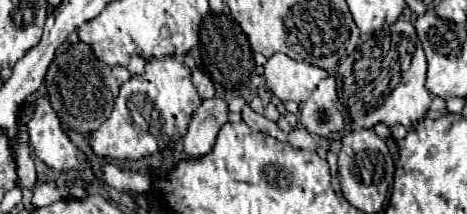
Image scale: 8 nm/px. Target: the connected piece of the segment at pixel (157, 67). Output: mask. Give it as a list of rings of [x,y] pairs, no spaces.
[[[173,56],[153,58],[147,62],[141,76],[131,76],[131,80],[121,86],[111,116],[89,134],[89,146],[97,156],[115,160],[139,160],[155,154],[185,136],[189,118],[199,104],[201,98],[191,84],[191,70],[187,64]]]

